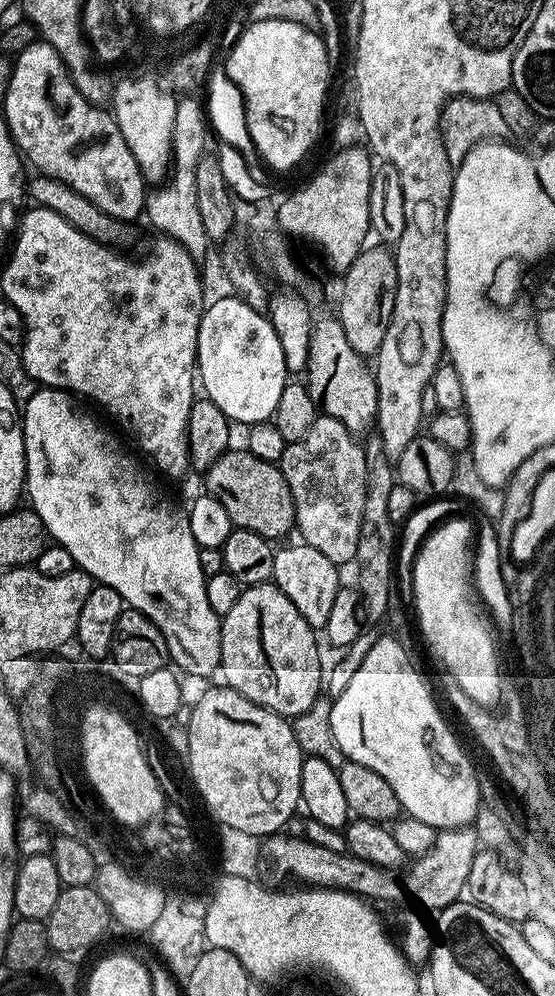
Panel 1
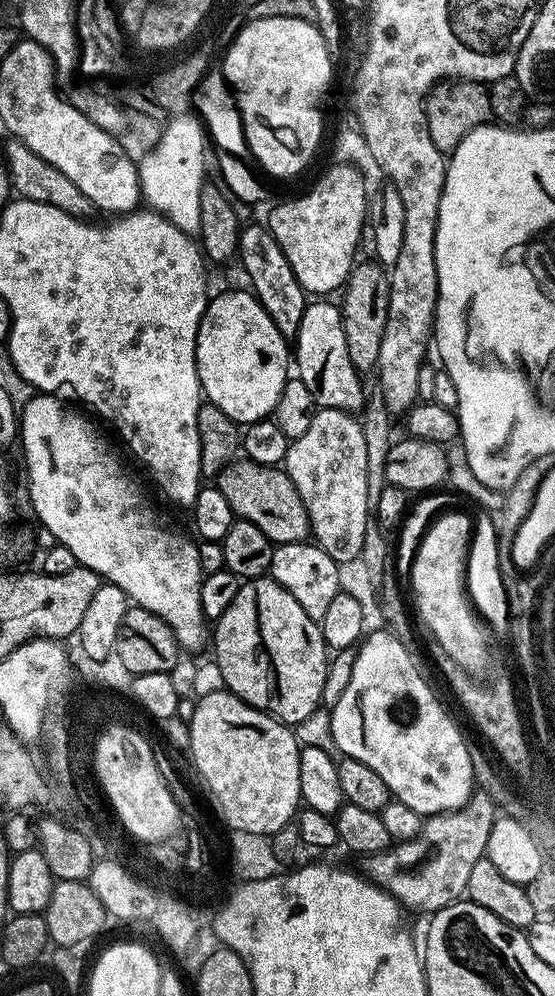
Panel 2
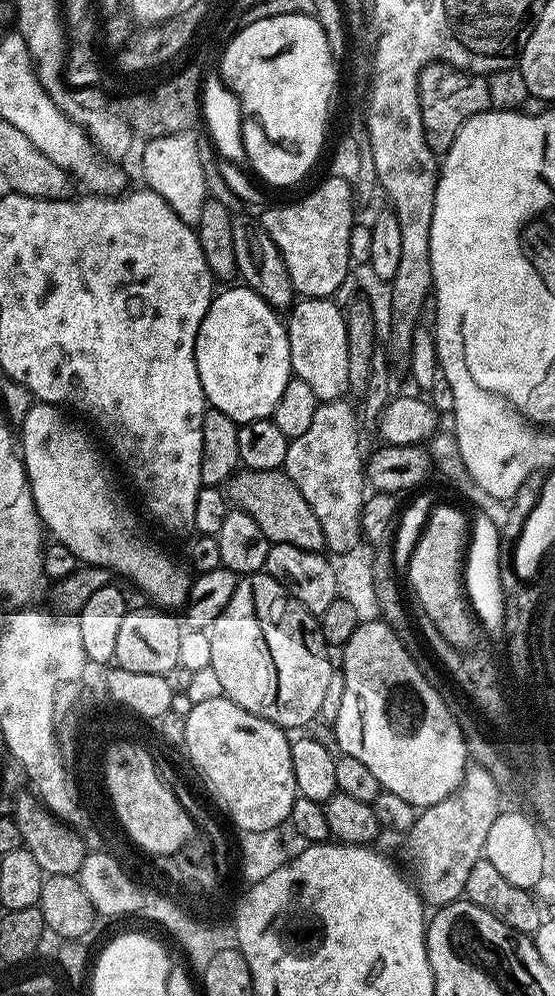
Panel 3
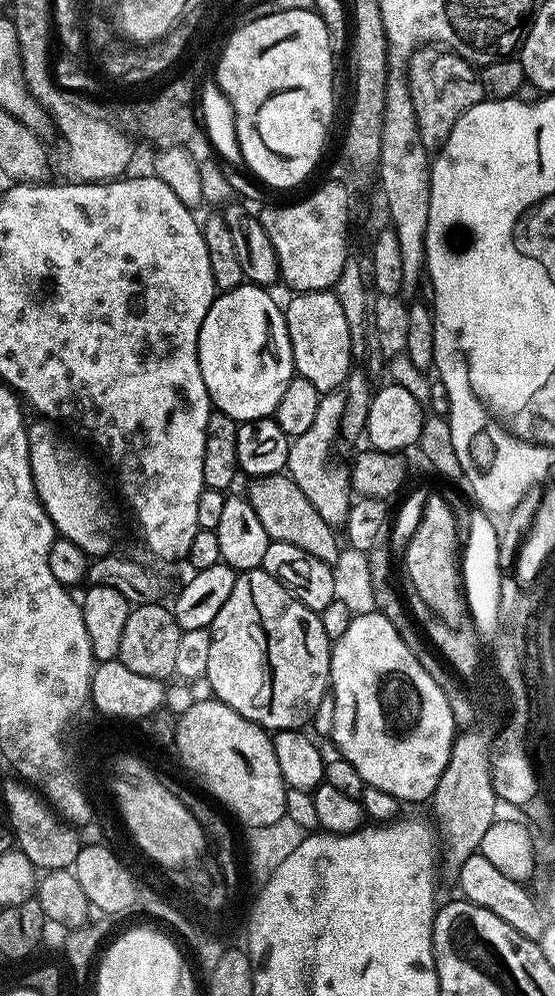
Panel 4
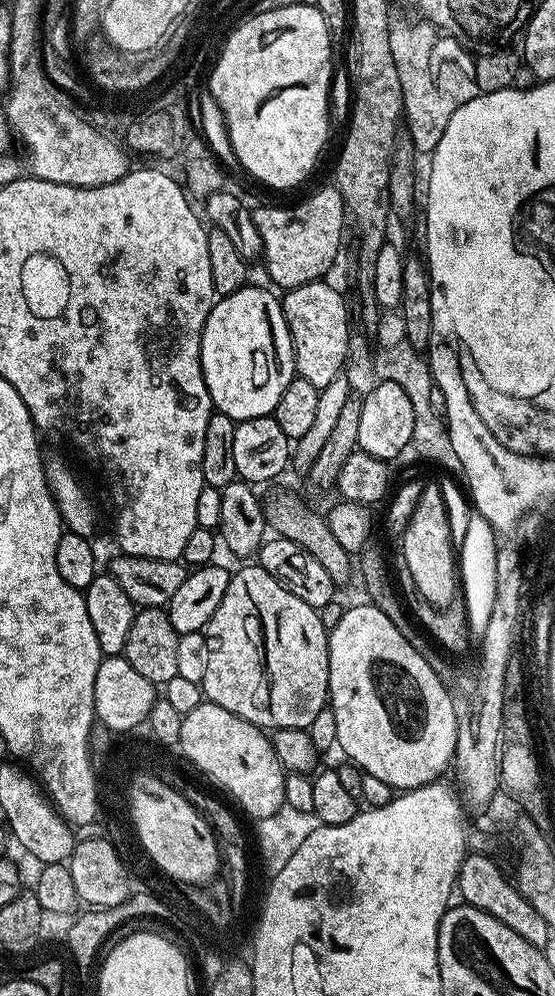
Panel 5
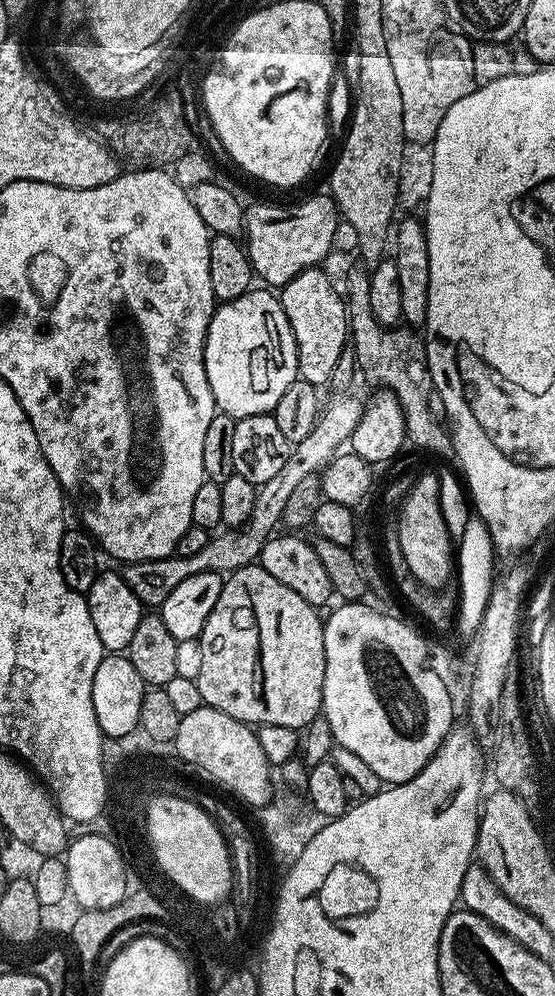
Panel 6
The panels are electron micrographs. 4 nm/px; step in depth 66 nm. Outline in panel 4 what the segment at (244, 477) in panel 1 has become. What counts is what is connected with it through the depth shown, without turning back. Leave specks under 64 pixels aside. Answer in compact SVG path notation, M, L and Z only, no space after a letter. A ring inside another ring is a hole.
M289 475L258 476L249 479L247 483L247 500L258 514L271 541L290 542L290 546L298 546L298 550L306 550L306 554L314 554L314 558L322 562L335 564L342 553L342 546L336 542L333 527L322 520L321 515L310 504L310 499L306 498Z

